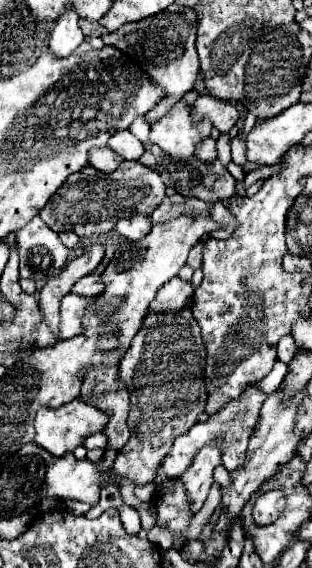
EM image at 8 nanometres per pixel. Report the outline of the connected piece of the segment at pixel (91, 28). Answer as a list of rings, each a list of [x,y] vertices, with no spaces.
[[[80,19],[80,29],[84,31],[84,35],[96,35],[96,37],[108,33],[106,27],[102,27],[98,21],[88,21],[88,19]]]

